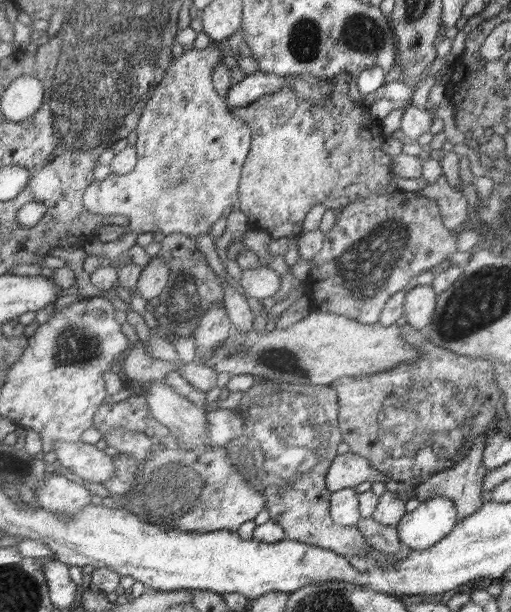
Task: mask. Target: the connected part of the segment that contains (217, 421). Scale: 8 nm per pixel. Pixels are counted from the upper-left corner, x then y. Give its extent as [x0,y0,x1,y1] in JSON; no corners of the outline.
[204,409,245,448]

